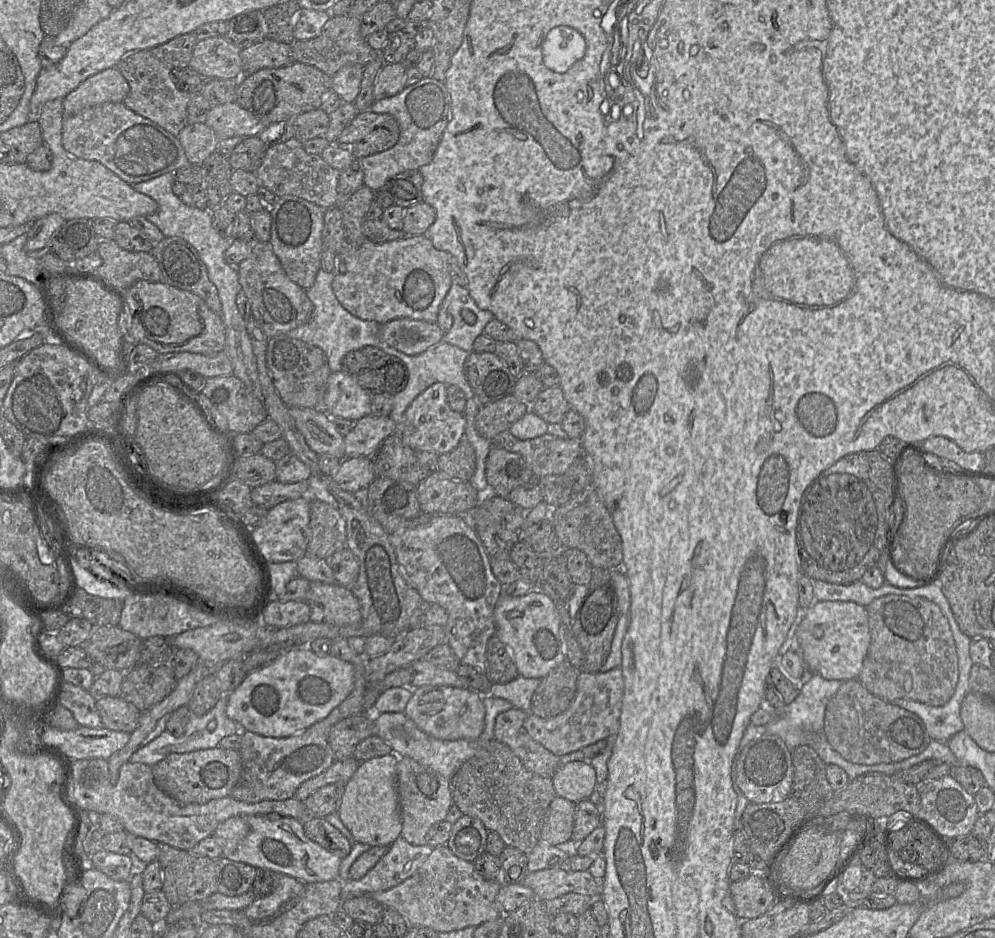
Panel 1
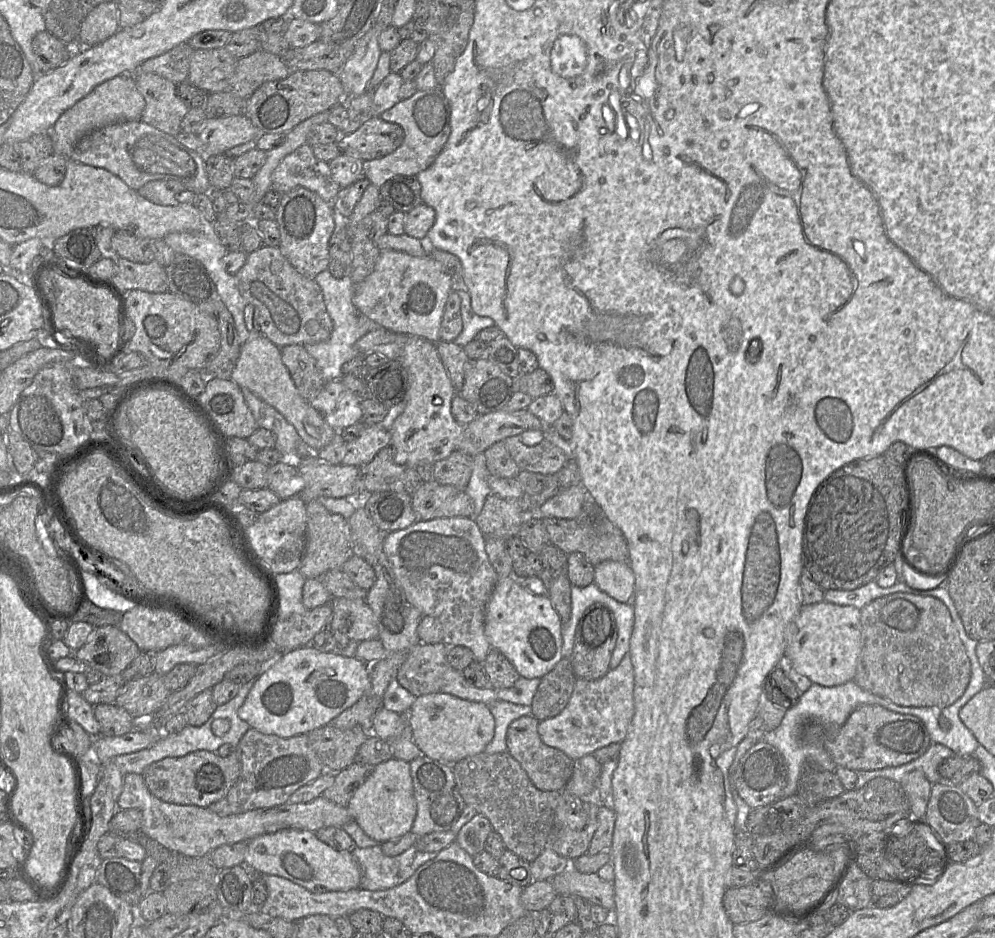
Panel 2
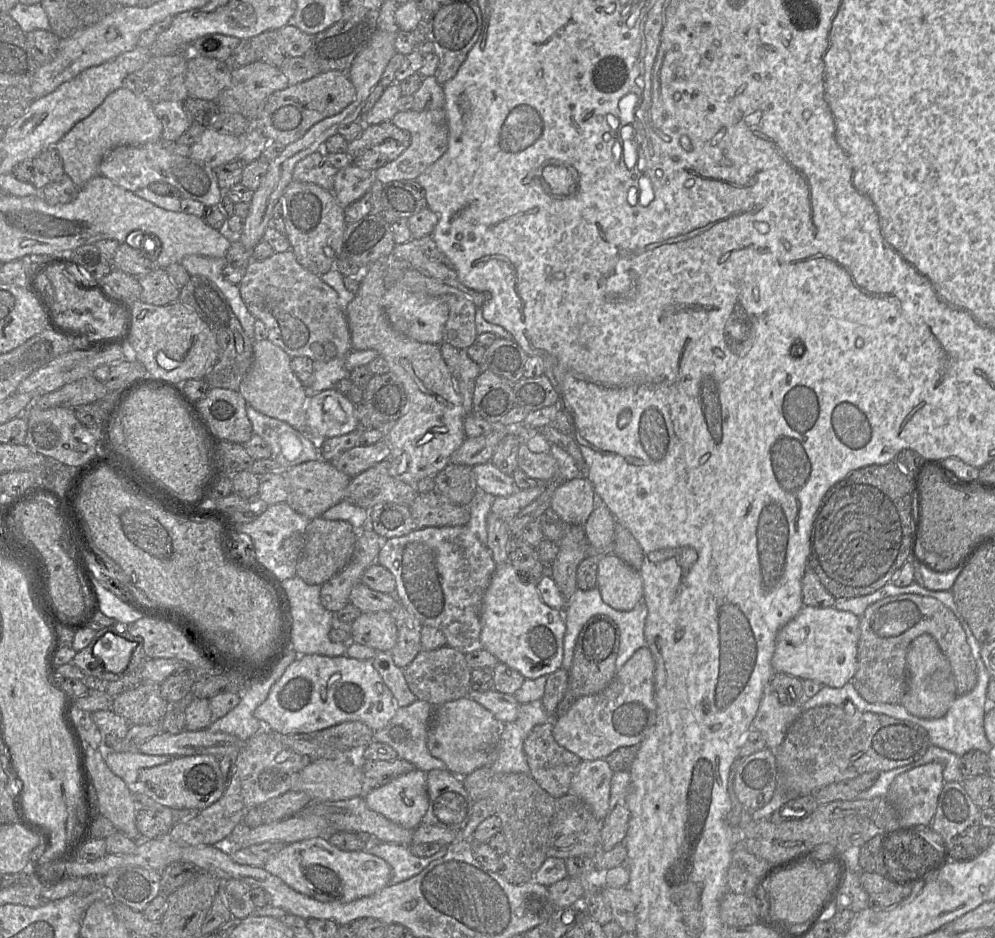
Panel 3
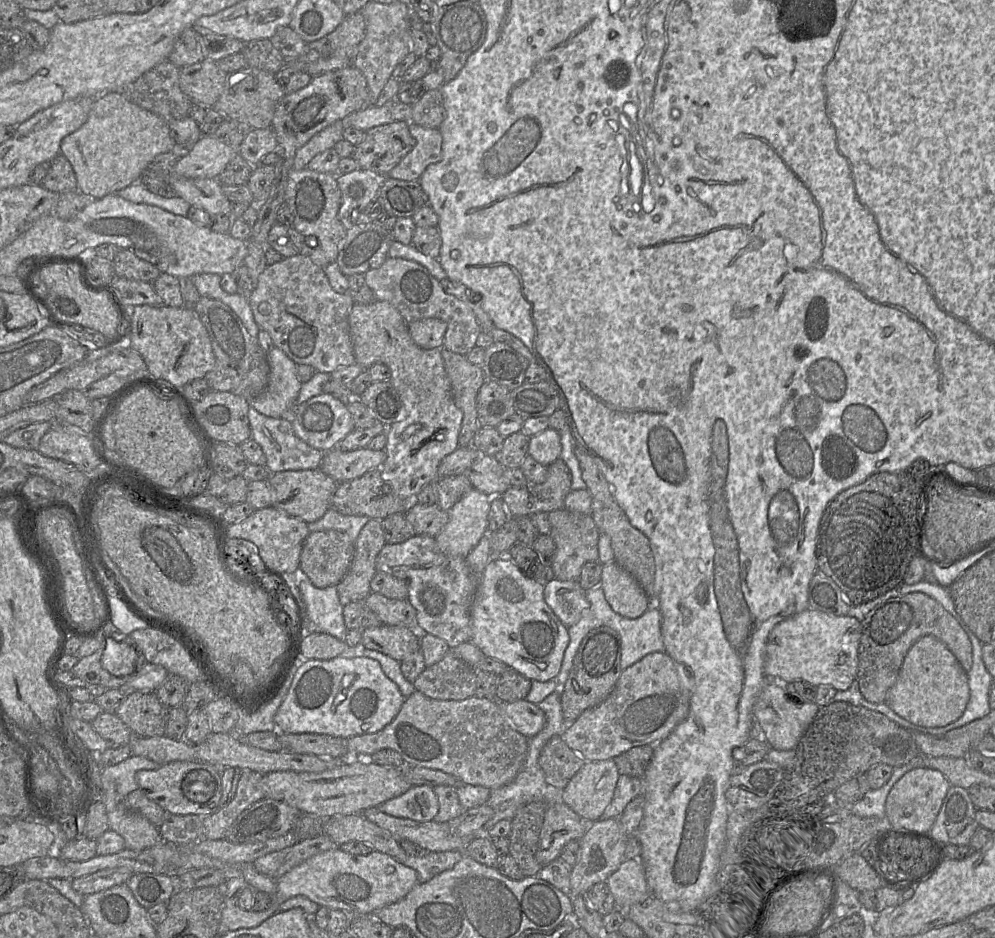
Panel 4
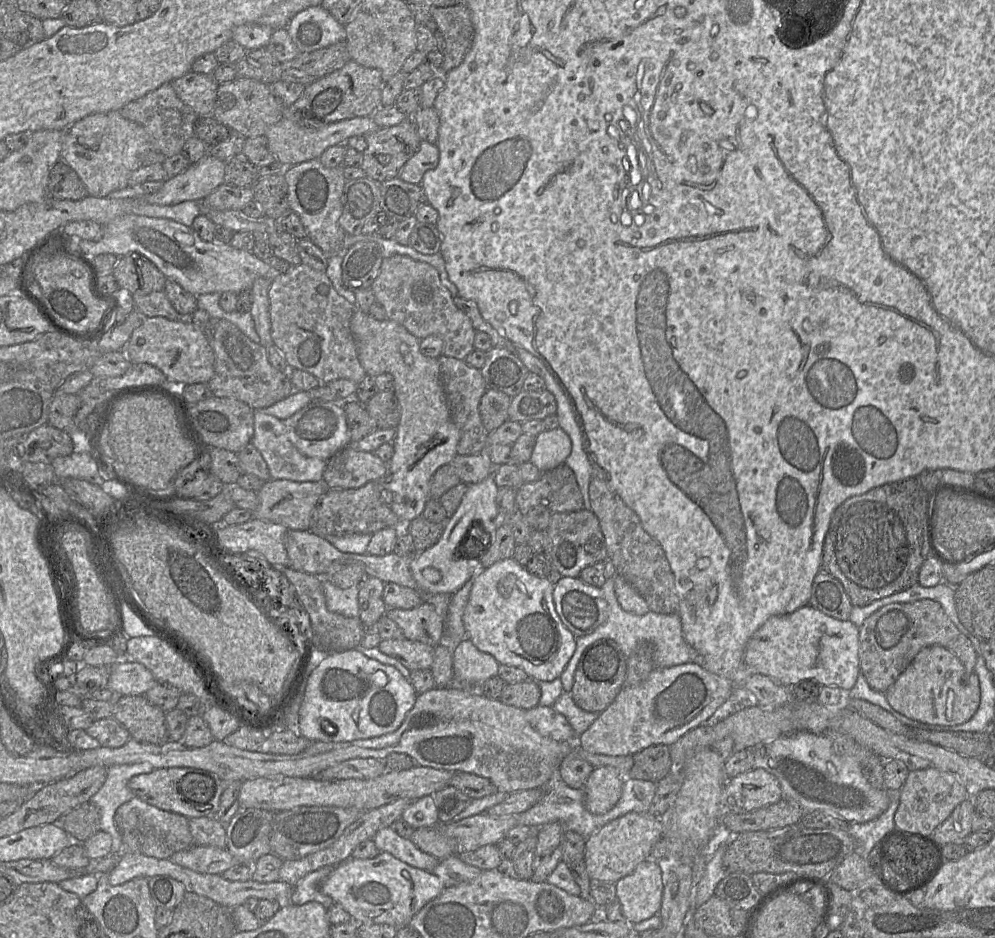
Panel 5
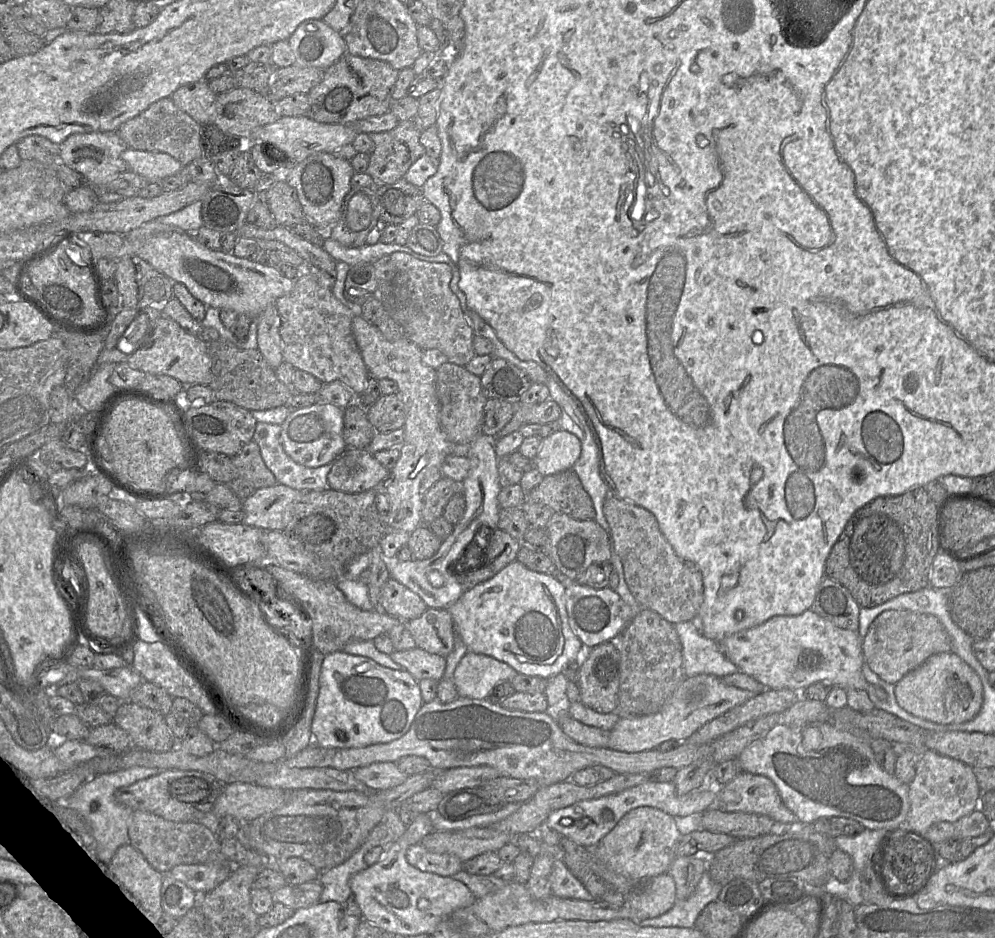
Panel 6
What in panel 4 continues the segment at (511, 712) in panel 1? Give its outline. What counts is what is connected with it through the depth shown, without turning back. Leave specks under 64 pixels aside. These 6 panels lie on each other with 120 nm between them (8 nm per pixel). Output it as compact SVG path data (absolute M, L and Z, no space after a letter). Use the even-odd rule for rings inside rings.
M561 735L552 736L539 755L539 763L546 782L562 790L585 762L563 741Z

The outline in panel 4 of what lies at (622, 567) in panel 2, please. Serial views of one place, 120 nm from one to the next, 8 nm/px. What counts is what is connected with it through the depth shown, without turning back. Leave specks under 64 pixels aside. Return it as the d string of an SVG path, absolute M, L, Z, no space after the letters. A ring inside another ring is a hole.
M615 561L602 565L601 586L612 610L623 617L639 618L652 604L638 581Z

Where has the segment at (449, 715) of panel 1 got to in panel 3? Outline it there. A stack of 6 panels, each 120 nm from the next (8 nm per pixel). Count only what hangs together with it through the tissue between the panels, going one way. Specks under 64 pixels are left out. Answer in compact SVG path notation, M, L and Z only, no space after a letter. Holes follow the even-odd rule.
M460 698L435 706L427 736L427 747L432 756L442 760L446 769L456 776L466 776L487 765L488 755L495 749L503 722L481 704Z

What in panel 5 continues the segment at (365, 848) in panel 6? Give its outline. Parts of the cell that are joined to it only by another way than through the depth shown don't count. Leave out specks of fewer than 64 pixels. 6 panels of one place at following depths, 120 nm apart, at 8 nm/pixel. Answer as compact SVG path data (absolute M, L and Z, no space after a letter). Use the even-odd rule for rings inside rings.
M325 866L306 875L295 885L290 903L303 905L309 902L318 902L326 909L334 904L331 897L320 890L323 881L330 875L335 866Z

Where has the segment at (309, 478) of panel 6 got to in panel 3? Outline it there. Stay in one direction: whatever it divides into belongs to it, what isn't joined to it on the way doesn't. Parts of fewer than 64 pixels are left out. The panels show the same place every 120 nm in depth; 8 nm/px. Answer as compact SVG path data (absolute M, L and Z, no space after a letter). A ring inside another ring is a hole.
M246 405L246 413L251 421L253 434L263 438L271 449L271 459L279 466L279 470L288 470L291 467L316 460L319 458L318 441L308 434L302 434L284 421L266 416Z

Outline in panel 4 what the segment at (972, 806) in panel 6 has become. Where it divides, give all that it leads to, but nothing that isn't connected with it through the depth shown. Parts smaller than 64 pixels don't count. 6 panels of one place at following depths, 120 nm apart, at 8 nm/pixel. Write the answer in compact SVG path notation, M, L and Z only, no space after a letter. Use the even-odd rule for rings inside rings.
M919 767L905 773L886 798L885 812L890 828L928 834L950 786L949 780L938 770Z

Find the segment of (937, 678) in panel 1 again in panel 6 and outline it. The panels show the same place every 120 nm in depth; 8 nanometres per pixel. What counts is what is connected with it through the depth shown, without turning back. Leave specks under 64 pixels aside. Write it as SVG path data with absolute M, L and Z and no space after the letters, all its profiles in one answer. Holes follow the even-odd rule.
M886 610L870 624L861 640L863 663L890 684L896 684L908 672L920 666L930 656L951 651L951 639L940 620L927 613L908 610Z

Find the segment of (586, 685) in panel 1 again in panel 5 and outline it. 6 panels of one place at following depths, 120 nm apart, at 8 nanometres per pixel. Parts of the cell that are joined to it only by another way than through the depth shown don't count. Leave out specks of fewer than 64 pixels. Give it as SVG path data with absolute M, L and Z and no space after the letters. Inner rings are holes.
M684 663L672 667L655 668L647 679L637 686L623 686L614 701L602 712L589 728L577 736L579 748L595 754L626 756L651 745L672 745L690 730L716 719L716 712L734 697L734 684L715 675L697 663Z

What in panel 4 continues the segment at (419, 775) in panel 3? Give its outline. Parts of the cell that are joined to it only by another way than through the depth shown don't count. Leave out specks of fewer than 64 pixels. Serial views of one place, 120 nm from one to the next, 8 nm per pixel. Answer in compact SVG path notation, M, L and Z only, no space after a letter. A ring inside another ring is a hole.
M415 785L402 795L382 803L377 809L397 818L429 822L437 815L439 803L432 786Z

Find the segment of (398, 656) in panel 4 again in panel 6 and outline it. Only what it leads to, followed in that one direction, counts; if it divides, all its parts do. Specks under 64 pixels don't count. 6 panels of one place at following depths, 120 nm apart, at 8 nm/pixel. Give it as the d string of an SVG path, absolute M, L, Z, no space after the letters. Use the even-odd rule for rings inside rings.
M419 647L403 651L395 650L389 656L417 681L432 679L438 682L444 677L446 659L443 656L429 653Z

